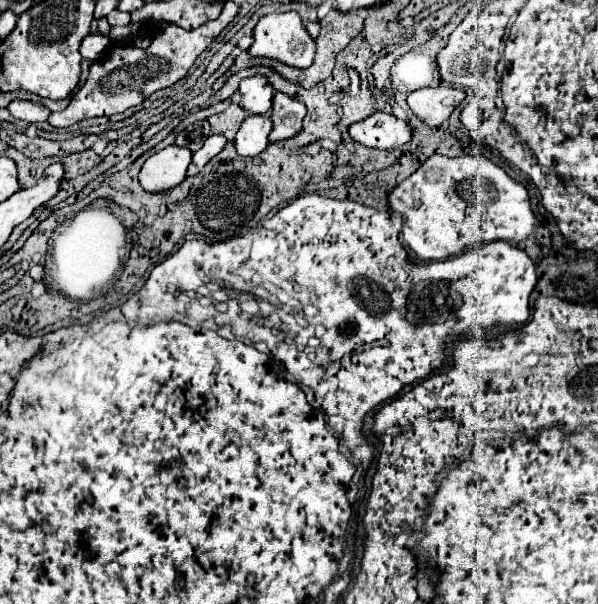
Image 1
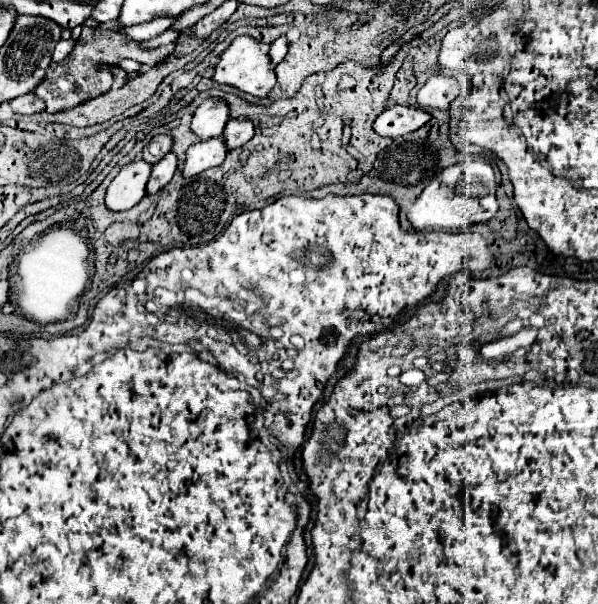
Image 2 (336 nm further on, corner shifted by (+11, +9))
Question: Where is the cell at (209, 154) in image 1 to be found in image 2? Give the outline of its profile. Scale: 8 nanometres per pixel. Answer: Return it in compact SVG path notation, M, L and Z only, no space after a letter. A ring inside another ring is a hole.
M168 152L160 162L156 162L152 170L152 178L148 180L148 194L162 190L172 180L176 168L178 168L178 156L174 152Z

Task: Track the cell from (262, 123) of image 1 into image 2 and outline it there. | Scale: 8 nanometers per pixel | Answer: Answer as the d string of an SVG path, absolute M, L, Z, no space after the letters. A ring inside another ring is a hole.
M210 138L210 140L202 140L194 146L188 148L186 152L186 164L184 164L184 176L192 178L208 168L220 166L224 162L228 154L226 148L226 140L222 138Z

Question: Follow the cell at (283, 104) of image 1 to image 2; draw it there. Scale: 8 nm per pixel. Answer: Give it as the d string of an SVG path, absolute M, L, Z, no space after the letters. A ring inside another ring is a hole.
M232 118L228 126L224 128L224 138L228 140L228 148L240 148L244 146L256 132L256 126L252 120L246 118Z

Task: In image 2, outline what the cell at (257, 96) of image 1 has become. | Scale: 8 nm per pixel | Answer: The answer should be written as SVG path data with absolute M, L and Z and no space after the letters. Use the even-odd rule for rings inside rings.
M208 98L194 112L192 132L198 134L202 140L216 138L216 136L224 134L224 126L226 126L228 120L230 120L228 104L224 100Z

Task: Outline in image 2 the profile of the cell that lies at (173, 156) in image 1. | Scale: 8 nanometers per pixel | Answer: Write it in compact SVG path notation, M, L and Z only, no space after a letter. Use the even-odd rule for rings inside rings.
M138 158L122 166L120 174L112 180L106 192L106 206L110 210L128 210L136 206L146 194L146 184L154 164Z

